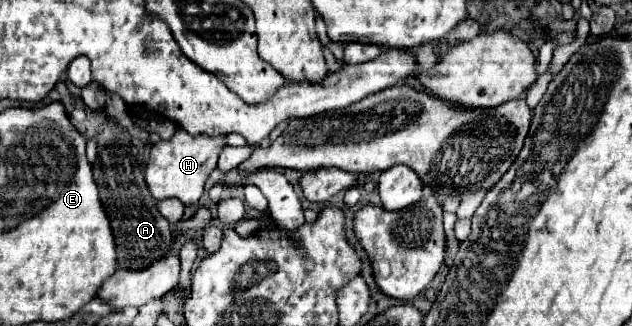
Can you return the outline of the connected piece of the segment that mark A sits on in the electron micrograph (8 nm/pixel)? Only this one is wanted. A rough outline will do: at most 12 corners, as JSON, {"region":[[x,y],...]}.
{"region":[[98,141],[94,179],[118,265],[142,269],[172,247],[132,141]]}

